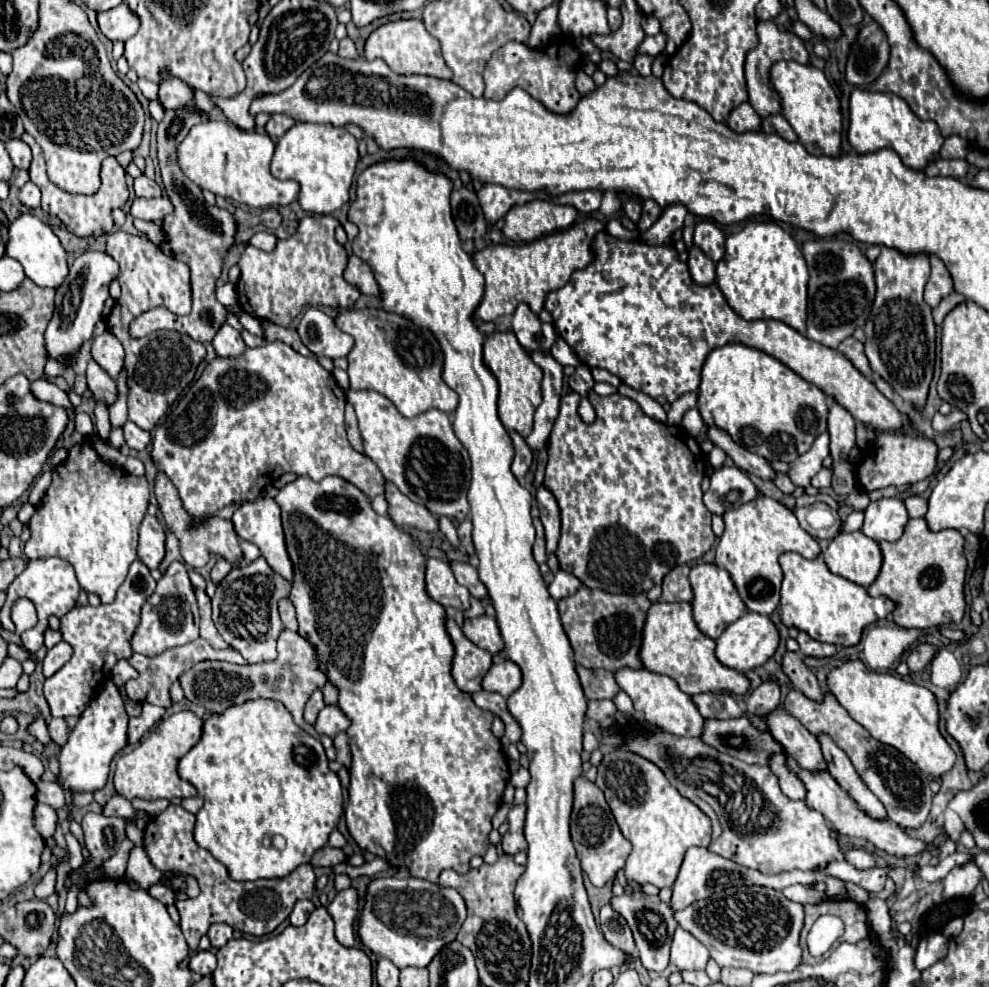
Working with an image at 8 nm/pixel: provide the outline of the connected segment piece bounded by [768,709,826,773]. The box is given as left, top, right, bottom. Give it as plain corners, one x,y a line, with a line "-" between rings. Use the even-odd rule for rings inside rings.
776,709
768,715
768,727
774,739
784,747
784,751
810,773
826,771
826,759
822,755
816,735
812,735
798,719
788,711

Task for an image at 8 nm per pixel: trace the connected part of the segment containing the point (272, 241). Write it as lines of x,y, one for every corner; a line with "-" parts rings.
254,233
248,243
254,245
254,247
258,247
258,249
262,249
262,251
272,251
274,245
276,245
276,241
278,239
272,233

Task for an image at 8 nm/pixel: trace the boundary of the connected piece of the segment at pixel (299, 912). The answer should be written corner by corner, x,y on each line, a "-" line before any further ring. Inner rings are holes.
308,899
296,901
296,905
294,905
292,913
290,913
290,923
296,925
296,927
298,925
304,925
308,921
308,915
312,913
312,909
314,909
314,903
312,901
308,901

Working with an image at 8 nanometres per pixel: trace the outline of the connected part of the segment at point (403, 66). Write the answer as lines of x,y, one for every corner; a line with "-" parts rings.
408,19
408,21
390,21
382,27
378,27
366,41
364,45
364,57
368,61
372,59
384,59
388,67
398,73
398,75
430,75
438,79
452,79
452,71
444,63
440,41
432,37
424,23
418,19

